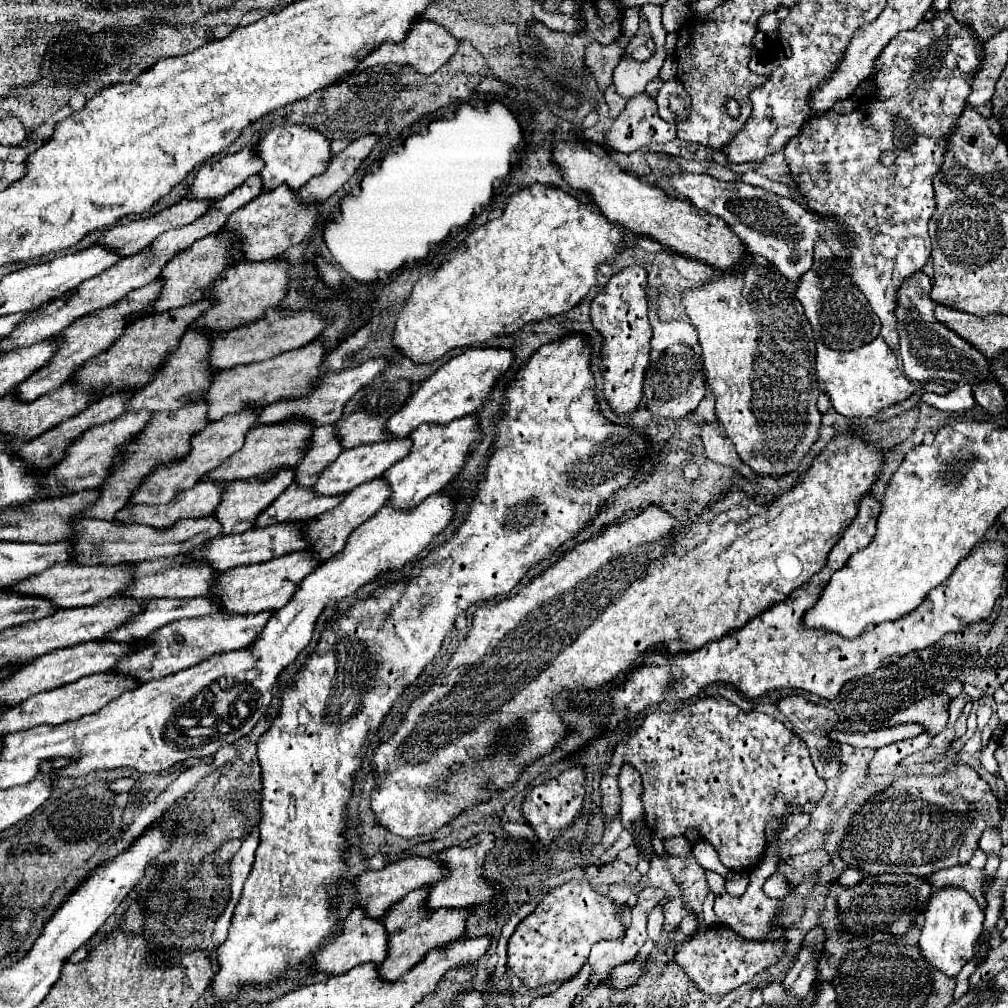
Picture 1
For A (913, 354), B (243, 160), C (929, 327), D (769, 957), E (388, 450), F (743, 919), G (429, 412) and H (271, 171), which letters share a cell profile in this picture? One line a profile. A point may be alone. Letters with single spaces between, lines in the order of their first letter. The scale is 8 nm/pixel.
A C
B
D
E
F
G
H

